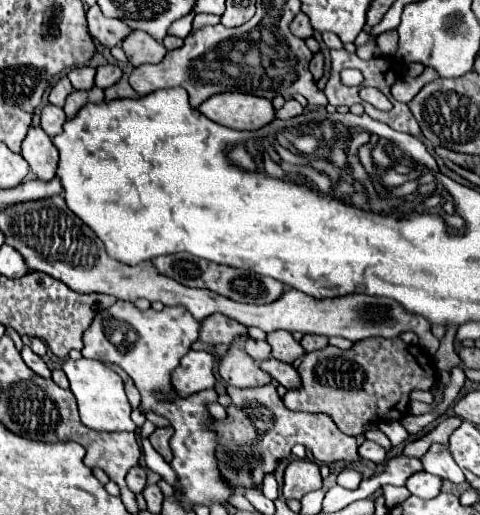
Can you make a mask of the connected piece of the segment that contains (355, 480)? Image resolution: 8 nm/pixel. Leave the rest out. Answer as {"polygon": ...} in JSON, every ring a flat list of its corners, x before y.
{"polygon":[[344,468,336,478,336,482,348,490,356,490,360,486,360,480,362,480,362,472,358,472,356,468]]}

